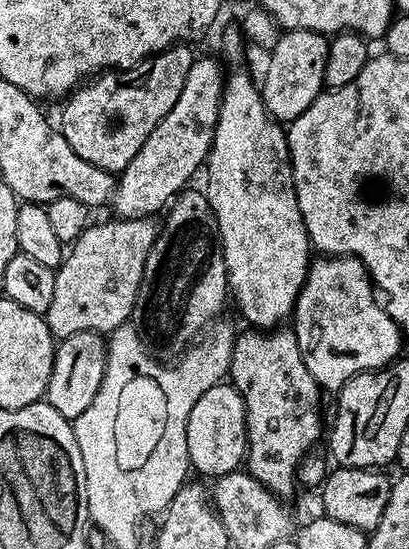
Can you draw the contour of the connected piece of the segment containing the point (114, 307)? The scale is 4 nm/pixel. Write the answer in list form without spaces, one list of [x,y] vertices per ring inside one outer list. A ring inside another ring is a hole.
[[[110,217],[107,223],[91,222],[84,233],[69,248],[68,254],[63,258],[54,273],[56,277],[56,290],[52,292],[52,305],[48,305],[48,313],[44,317],[48,329],[61,341],[72,337],[72,333],[88,333],[97,331],[109,333],[117,327],[123,326],[126,319],[135,314],[138,306],[138,294],[144,277],[144,263],[152,245],[158,236],[158,227],[149,218],[120,219]]]

